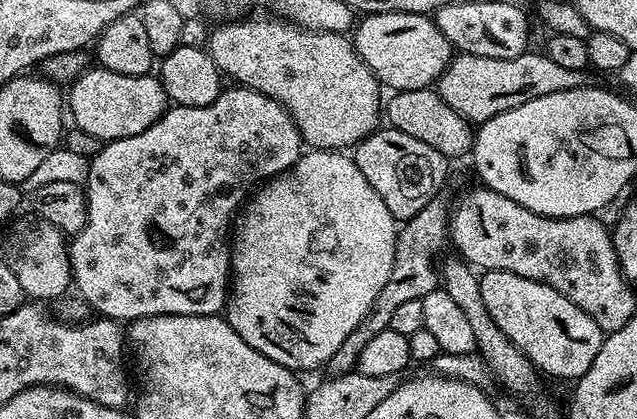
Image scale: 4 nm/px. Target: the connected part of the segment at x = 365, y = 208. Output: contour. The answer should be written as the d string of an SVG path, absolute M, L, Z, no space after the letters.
M311 149L304 152L299 162L292 169L287 169L276 177L270 178L258 186L250 194L245 208L238 214L233 225L233 240L231 242L231 280L229 282L229 296L225 306L225 319L261 355L281 363L286 369L300 371L299 369L315 369L326 366L328 359L353 335L357 323L365 319L369 307L373 307L373 299L381 295L381 287L389 279L389 271L393 271L395 258L395 238L397 236L397 222L395 216L385 207L381 195L369 187L369 179L361 175L354 160L346 152L334 149Z

